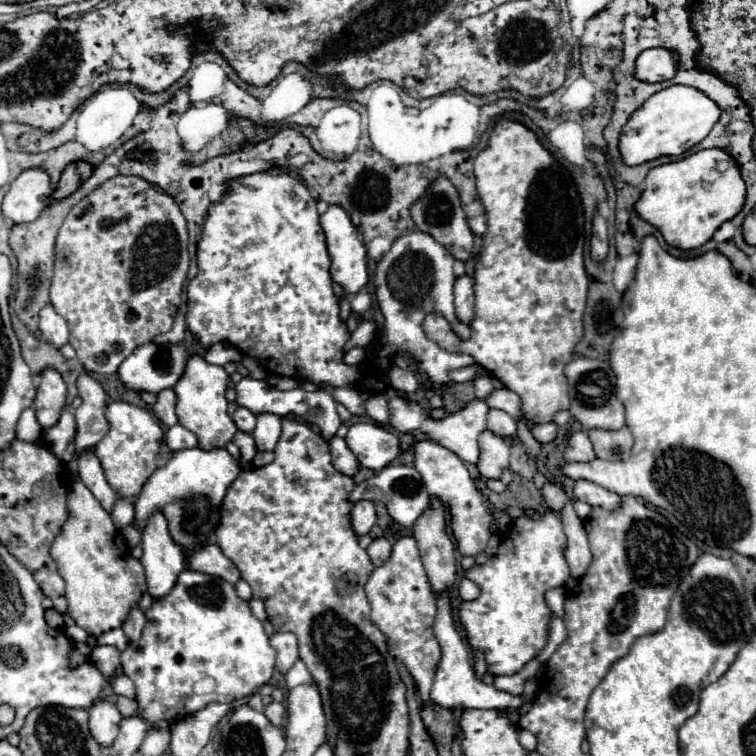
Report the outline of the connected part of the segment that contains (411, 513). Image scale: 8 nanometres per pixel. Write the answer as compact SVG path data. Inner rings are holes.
M386 466L374 478L358 484L348 496L348 500L352 504L358 500L364 500L364 498L382 500L388 508L388 514L394 518L394 522L398 522L404 528L412 528L416 524L416 520L422 516L422 512L426 512L430 508L430 494L426 492L426 488L422 484L420 472L410 466Z

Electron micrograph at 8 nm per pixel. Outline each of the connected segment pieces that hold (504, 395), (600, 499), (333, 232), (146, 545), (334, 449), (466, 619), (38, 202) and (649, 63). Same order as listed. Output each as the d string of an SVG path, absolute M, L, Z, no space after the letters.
M504 388L504 390L494 390L494 392L490 394L490 398L486 400L486 404L488 404L490 408L504 410L504 412L510 414L516 422L518 422L518 420L526 420L526 416L522 414L522 408L520 408L520 398L518 398L512 390L508 390L508 388Z
M578 480L574 484L574 498L582 500L590 506L600 506L604 510L616 510L620 506L620 496L614 492L604 490L602 486L588 482L588 480Z
M330 206L326 210L326 214L320 216L320 226L324 230L328 254L332 260L332 266L330 266L332 280L336 284L340 284L346 294L360 292L368 282L368 258L366 258L366 248L364 248L364 242L360 238L360 232L356 230L350 216L340 206Z
M154 514L148 522L148 526L144 528L144 532L142 532L142 550L144 550L144 556L142 556L140 562L142 562L144 572L146 572L146 586L148 586L146 592L154 600L164 598L174 588L178 574L184 570L184 554L182 554L182 548L172 542L172 538L168 534L166 518L162 514Z
M334 436L330 440L330 454L332 454L332 464L334 464L334 468L338 472L342 472L346 476L354 476L360 470L356 456L348 450L348 446L346 446L346 442L342 438Z
M530 510L528 516L516 518L508 532L502 534L500 550L494 558L466 572L466 578L480 588L480 596L472 602L462 602L460 620L468 644L484 652L490 674L520 672L524 664L544 648L550 622L550 608L544 602L544 592L564 586L570 576L564 546L566 536L560 514L548 512L546 516L538 516Z
M24 170L6 192L2 200L2 214L14 224L32 222L50 204L50 194L52 186L44 170Z
M650 48L640 52L634 62L634 78L640 82L664 82L676 74L676 58L664 48Z

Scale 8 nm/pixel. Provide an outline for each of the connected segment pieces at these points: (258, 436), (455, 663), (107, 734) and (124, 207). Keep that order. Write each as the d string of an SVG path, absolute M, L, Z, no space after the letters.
M258 414L258 422L256 428L252 432L254 442L256 442L256 450L264 452L264 450L274 450L278 438L280 438L280 430L282 430L282 418L276 414Z
M442 592L436 599L437 612L436 624L434 624L434 634L442 646L442 660L438 664L438 672L434 678L434 686L430 692L430 698L434 704L448 708L448 710L464 710L464 708L498 708L498 710L508 710L508 708L520 708L524 704L522 696L512 696L508 692L496 690L490 684L484 684L472 666L472 656L468 646L462 642L459 632L456 630L452 616L450 603L450 593Z
M106 700L94 702L88 708L88 712L90 712L90 732L94 740L98 740L102 748L108 748L114 742L114 738L118 736L122 714L118 712L118 708L112 702L106 702Z
M114 176L66 216L56 240L56 266L50 288L54 310L68 322L70 344L92 374L114 374L130 352L172 328L188 272L188 230L178 204L138 176Z

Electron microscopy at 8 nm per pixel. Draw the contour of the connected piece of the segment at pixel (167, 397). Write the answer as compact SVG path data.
M162 390L162 392L158 394L156 404L154 404L152 408L154 408L154 412L156 412L158 420L160 420L160 422L164 422L166 426L174 426L174 424L178 424L178 418L174 416L174 412L176 412L174 390Z

